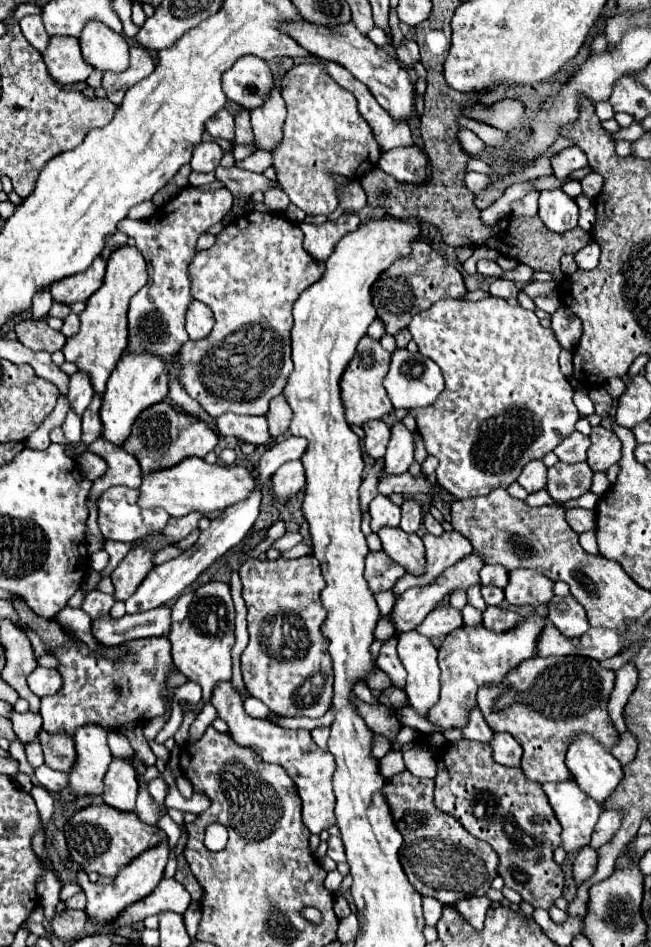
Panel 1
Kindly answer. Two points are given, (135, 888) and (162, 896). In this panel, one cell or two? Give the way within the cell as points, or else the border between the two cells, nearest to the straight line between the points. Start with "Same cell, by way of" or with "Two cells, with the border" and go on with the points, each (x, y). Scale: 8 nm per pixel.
Two cells, with the border (108, 926), (125, 907), (129, 907), (131, 903), (136, 903), (139, 899), (144, 899), (147, 895), (150, 895), (164, 878)

